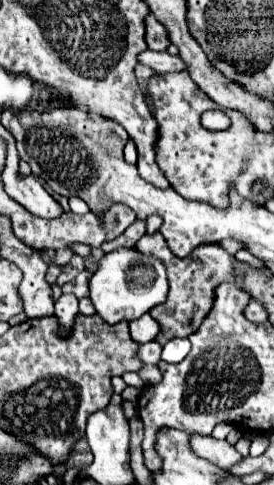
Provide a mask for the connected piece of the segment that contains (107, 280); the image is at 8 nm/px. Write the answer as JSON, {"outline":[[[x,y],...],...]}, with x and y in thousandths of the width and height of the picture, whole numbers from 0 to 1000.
{"outline":[[[431,511],[387,524],[328,577],[328,619],[350,635],[350,647],[394,668],[423,668],[438,660],[474,664],[511,656],[562,627],[606,619],[606,602],[613,577],[599,544],[547,528],[518,528],[496,511]]]}

